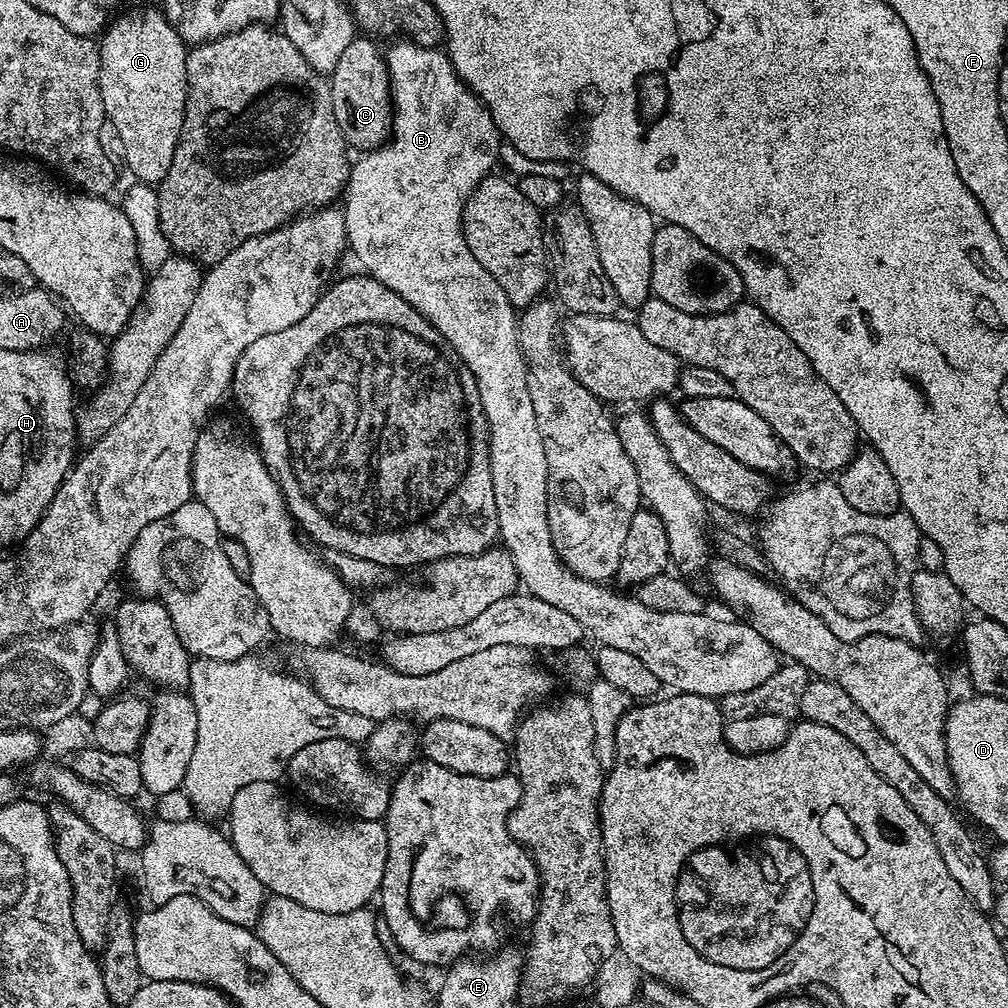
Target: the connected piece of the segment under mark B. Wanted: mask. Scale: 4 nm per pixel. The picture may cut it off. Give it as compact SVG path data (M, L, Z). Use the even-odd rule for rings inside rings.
M400 38L395 41L389 52L386 52L386 72L392 78L390 83L390 92L394 99L394 115L392 118L392 130L387 141L380 145L379 148L373 148L372 151L363 153L359 158L360 161L351 165L348 173L348 184L344 187L344 194L342 197L342 211L344 213L344 225L346 226L346 234L348 239L346 241L347 247L352 248L354 255L360 259L360 264L367 275L373 276L378 282L382 282L382 286L386 286L390 290L394 290L406 302L410 302L412 306L427 318L432 323L432 327L436 329L441 337L448 339L448 344L454 351L460 355L462 363L468 367L470 375L476 379L476 392L480 395L479 411L484 417L484 423L488 425L488 453L490 454L490 464L492 466L492 481L494 482L494 502L496 503L496 514L494 517L494 524L500 527L500 536L503 547L514 558L516 572L520 575L520 584L526 589L526 592L532 596L537 596L543 602L548 602L552 606L558 607L559 610L564 610L570 617L574 618L584 628L585 633L589 637L591 635L605 648L613 648L614 650L630 650L632 654L638 658L642 658L642 662L646 662L646 666L650 666L650 670L660 680L661 685L670 687L680 694L687 694L690 696L707 696L709 698L721 698L731 692L746 692L751 688L758 687L760 684L766 682L772 674L780 669L782 665L781 657L778 655L772 643L758 634L758 630L754 630L752 625L747 622L739 622L735 624L732 620L715 620L711 614L700 615L698 613L662 613L658 610L650 609L649 606L644 606L642 602L633 598L631 595L619 596L607 583L597 582L594 580L583 580L582 577L573 574L560 560L560 556L554 550L552 539L550 538L550 522L548 521L548 471L546 470L546 450L542 446L542 434L538 434L538 418L534 418L534 406L530 402L530 386L526 386L526 378L528 377L528 365L524 363L524 355L520 352L520 343L516 340L516 326L518 323L517 313L514 311L511 302L508 300L508 295L502 290L502 286L498 286L498 282L492 277L488 271L482 266L482 262L478 262L478 258L474 258L474 254L470 250L470 246L464 237L464 207L473 192L479 184L489 176L493 171L492 168L502 156L502 137L500 129L496 127L494 118L490 114L490 110L480 100L480 97L468 87L467 84L461 80L460 75L454 70L451 60L448 59L447 51L436 48L423 48L423 43L413 42L408 38Z

